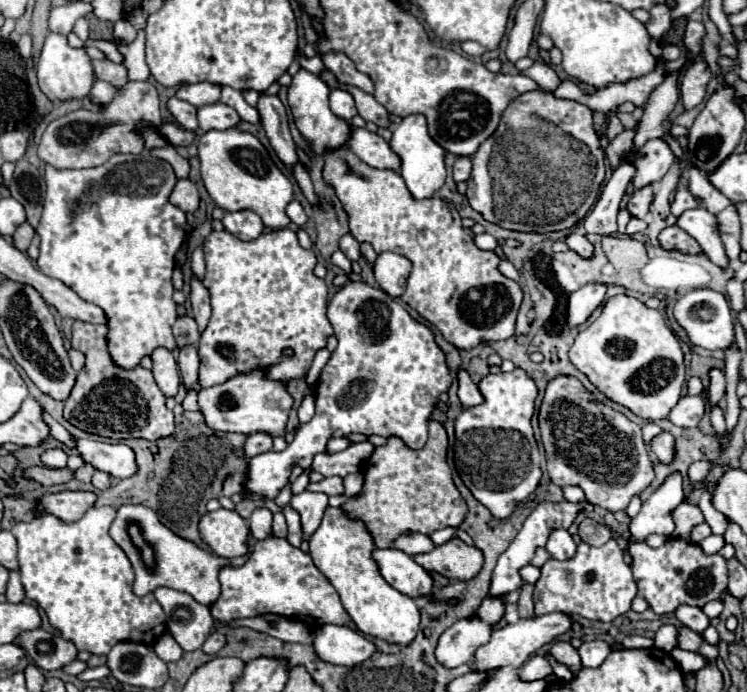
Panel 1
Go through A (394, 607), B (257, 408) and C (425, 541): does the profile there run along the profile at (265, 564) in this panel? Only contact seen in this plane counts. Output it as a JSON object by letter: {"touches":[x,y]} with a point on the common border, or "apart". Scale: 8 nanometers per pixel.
{"A":{"touches":[330,583]},"B":"apart","C":"apart"}

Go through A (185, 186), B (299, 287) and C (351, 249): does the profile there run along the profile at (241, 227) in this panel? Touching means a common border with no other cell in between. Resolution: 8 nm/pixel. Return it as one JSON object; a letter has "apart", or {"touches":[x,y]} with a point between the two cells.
{"A":"apart","B":{"touches":[240,238]},"C":"apart"}

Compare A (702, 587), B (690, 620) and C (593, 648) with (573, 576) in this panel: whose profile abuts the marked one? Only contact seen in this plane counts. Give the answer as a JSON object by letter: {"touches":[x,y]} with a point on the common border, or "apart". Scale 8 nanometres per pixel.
{"A":{"touches":[634,578]},"B":"apart","C":"apart"}

